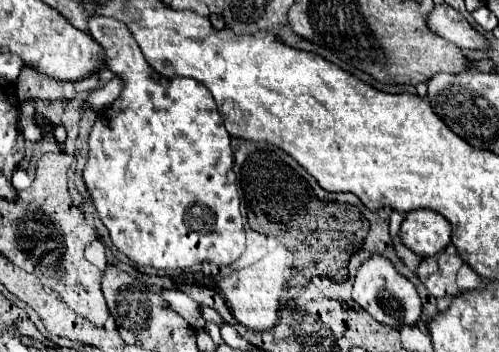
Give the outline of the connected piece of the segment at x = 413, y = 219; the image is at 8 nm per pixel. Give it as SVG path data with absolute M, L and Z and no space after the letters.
M418 209L406 213L400 229L402 243L420 257L432 257L450 243L450 223L436 211Z

